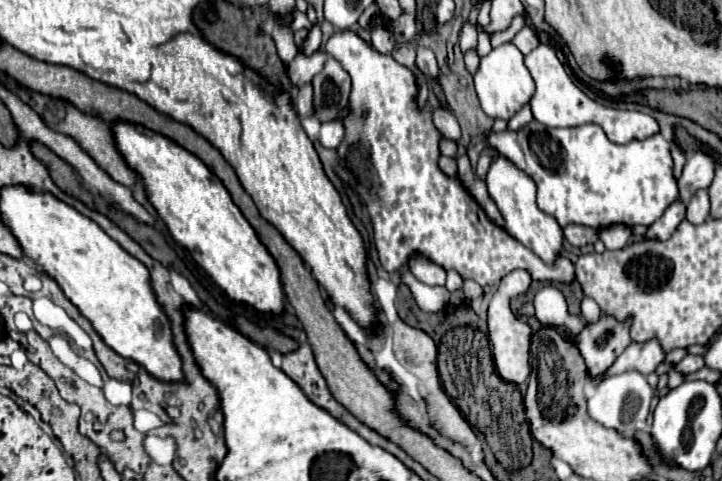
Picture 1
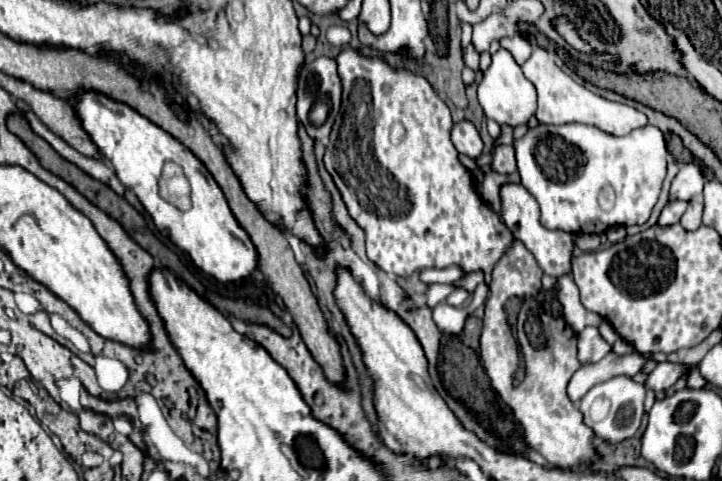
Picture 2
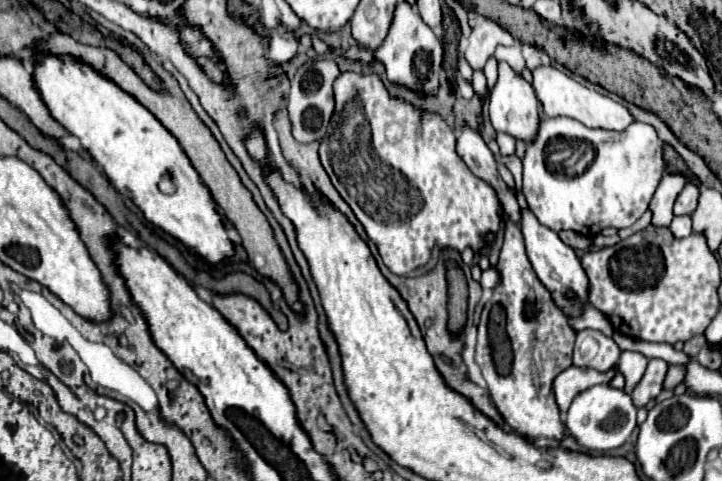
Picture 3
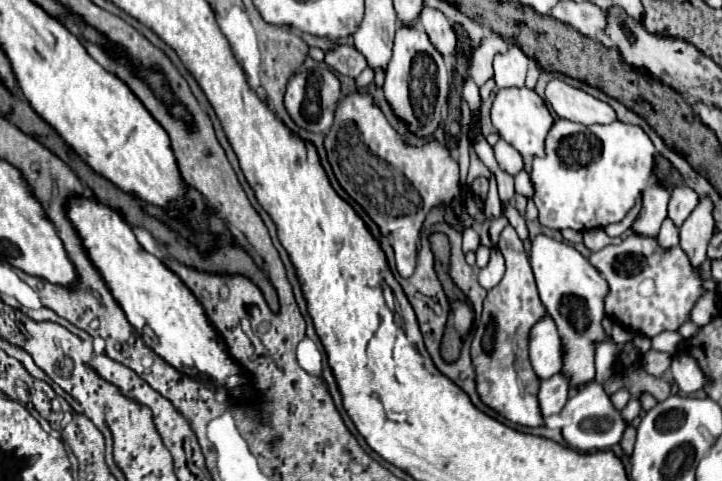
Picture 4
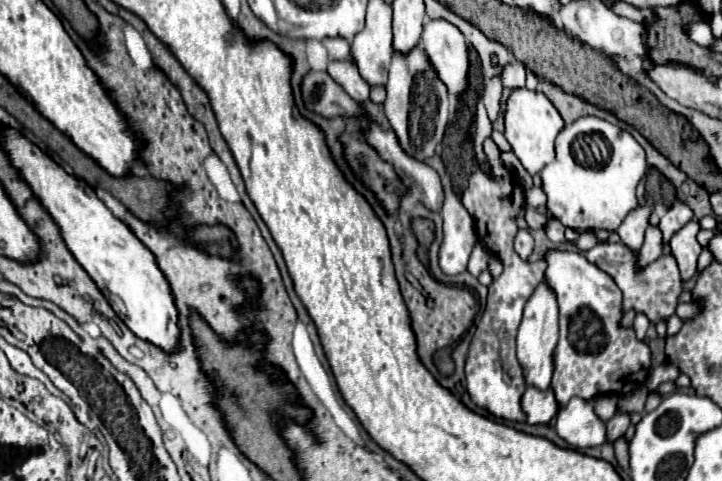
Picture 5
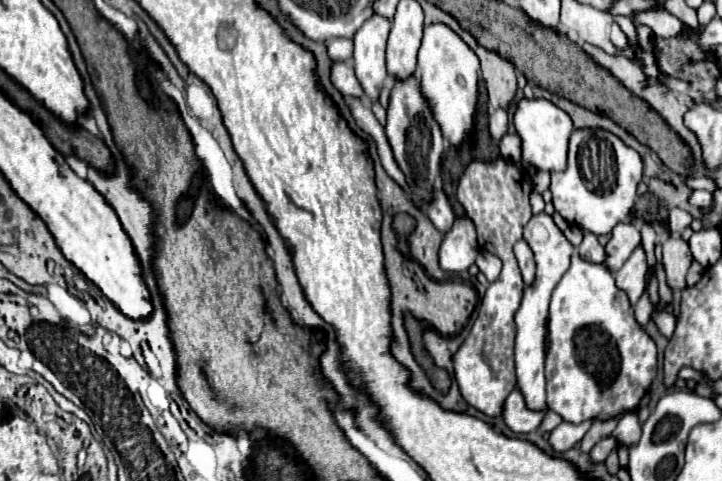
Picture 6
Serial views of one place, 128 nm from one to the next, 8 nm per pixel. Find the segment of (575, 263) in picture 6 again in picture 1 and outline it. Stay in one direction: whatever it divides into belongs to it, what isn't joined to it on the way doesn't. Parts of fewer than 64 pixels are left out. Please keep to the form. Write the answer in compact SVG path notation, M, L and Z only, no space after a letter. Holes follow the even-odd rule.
M500 156L498 160L492 162L492 166L488 170L486 186L488 186L490 198L496 202L498 210L504 218L506 232L512 238L516 238L520 244L530 248L546 264L554 264L554 260L560 256L564 234L562 234L560 224L536 206L536 184L532 182L532 178L526 176L524 172L520 172L520 168L516 168L508 158Z

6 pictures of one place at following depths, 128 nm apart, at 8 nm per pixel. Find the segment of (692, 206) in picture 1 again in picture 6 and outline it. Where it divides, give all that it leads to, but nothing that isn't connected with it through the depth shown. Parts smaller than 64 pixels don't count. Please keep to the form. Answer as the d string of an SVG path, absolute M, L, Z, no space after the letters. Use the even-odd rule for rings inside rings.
M640 246L640 248L636 248L636 252L632 252L632 256L626 260L626 264L616 272L616 286L628 294L632 306L644 294L646 270L648 270L646 256Z

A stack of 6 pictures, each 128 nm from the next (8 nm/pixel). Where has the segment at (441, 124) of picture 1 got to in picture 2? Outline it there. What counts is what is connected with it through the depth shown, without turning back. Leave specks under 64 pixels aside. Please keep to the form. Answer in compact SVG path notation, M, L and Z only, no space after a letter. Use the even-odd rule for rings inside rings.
M462 120L458 124L454 124L452 128L452 142L456 146L456 150L472 160L478 160L482 154L482 138L476 130L476 126L470 120Z

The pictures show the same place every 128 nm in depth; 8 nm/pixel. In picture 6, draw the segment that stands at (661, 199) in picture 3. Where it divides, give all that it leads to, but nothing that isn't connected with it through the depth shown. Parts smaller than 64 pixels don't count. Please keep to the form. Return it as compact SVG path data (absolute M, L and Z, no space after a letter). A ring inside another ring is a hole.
M632 222L618 224L612 230L612 236L610 236L608 244L604 246L604 252L606 252L604 266L608 270L618 270L638 246L640 246L640 232L638 232L638 228Z

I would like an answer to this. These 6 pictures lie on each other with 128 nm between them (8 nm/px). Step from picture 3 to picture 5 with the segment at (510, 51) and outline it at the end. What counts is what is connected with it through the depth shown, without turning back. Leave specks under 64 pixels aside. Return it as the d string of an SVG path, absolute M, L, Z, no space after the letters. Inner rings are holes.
M513 61L508 68L503 68L501 81L503 87L523 88L526 82L526 67L519 61Z

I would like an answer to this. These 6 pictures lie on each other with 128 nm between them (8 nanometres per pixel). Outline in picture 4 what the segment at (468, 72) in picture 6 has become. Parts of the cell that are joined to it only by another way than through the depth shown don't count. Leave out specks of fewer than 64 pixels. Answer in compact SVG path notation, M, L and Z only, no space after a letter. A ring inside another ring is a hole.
M424 6L418 20L420 20L422 30L428 34L432 46L442 56L454 58L454 54L456 54L456 32L454 32L452 24L448 22L448 18L442 12L436 12L434 8Z

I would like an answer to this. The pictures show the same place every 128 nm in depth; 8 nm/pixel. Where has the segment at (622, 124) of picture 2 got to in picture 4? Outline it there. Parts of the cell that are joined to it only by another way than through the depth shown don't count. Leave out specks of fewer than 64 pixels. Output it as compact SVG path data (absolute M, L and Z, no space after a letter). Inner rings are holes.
M552 80L546 86L546 102L560 118L586 126L610 124L612 120L616 120L616 114L612 112L612 108L608 108L608 104L596 100L594 96L578 88L564 84L562 80Z

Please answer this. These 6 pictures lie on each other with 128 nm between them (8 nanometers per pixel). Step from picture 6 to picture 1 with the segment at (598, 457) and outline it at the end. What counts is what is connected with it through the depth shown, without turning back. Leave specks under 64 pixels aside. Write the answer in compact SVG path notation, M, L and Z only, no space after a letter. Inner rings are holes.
M684 356L678 364L674 364L674 370L678 370L680 374L690 374L704 368L704 358L702 356Z

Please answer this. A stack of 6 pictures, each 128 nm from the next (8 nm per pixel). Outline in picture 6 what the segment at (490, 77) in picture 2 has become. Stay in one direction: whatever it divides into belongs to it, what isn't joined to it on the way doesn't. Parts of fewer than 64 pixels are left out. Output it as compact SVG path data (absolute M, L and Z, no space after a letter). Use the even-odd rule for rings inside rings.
M520 100L514 124L518 130L518 136L522 138L522 162L532 164L538 170L548 172L564 172L566 168L566 154L568 154L568 138L572 134L572 120L570 116L556 108L548 100Z

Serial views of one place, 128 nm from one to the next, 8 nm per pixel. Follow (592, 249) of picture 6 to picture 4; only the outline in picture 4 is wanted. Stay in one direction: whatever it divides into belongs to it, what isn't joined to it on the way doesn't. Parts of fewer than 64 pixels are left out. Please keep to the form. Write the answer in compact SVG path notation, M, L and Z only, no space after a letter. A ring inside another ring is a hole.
M632 234L618 246L592 252L588 260L610 286L610 294L606 296L606 314L610 320L648 338L662 330L678 330L680 324L690 320L690 308L696 298L704 294L700 274L688 264L688 256L678 246L662 250L654 238Z

